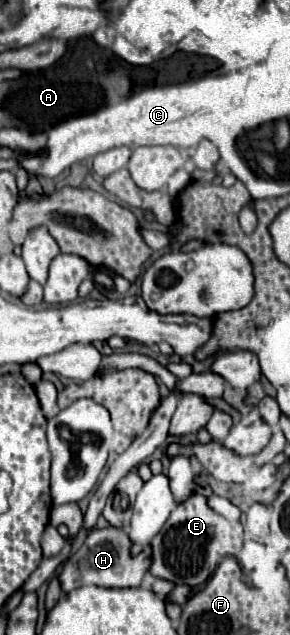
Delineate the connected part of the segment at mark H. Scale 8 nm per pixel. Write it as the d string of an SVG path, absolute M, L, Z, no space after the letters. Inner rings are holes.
M107 527L107 529L93 529L87 535L87 541L79 553L71 557L57 573L63 593L69 593L83 585L97 585L97 587L139 587L143 575L149 569L149 555L141 553L137 557L129 555L129 537L123 529Z

